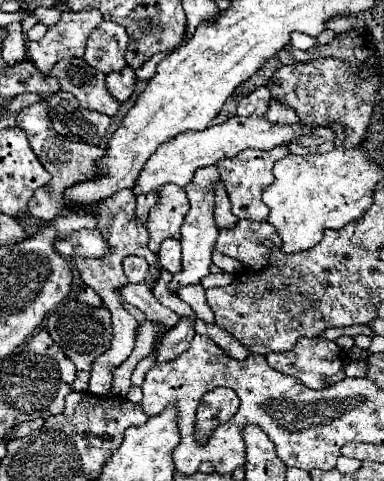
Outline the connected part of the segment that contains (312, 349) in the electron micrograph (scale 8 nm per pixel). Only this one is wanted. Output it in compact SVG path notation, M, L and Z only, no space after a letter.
M316 336L316 338L300 338L290 352L282 352L282 354L272 352L272 354L268 354L266 362L278 372L298 378L304 386L314 388L314 390L322 390L322 388L332 386L332 384L340 382L342 378L346 378L346 374L342 370L344 358L346 358L346 354L336 346L336 342L330 342L326 338Z

